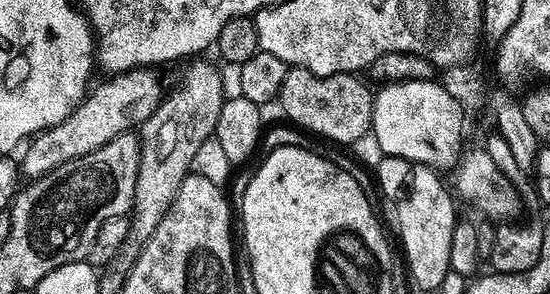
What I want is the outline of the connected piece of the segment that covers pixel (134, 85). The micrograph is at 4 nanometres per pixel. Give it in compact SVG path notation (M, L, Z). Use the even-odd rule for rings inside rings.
M135 68L111 75L95 88L93 85L78 107L68 114L68 118L64 118L64 122L39 132L25 145L26 153L20 161L21 175L26 175L26 178L43 176L84 154L100 150L100 146L112 142L120 134L137 129L158 108L164 95L164 87L154 72L157 71Z

